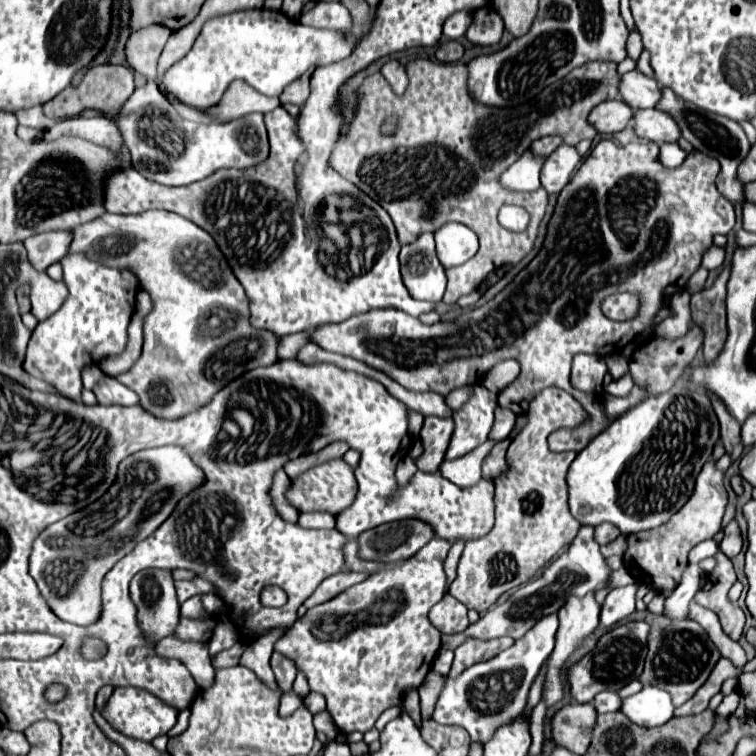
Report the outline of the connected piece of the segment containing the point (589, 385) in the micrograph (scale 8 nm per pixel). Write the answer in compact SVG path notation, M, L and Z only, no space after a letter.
M577 355L573 359L573 371L571 371L571 381L577 389L595 393L603 385L607 365L603 357L597 355Z

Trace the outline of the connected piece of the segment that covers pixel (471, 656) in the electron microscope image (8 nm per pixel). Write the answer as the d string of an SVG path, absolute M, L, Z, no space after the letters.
M499 637L499 639L491 639L491 641L467 639L463 645L459 645L455 649L455 659L453 659L449 677L461 675L467 667L471 667L471 665L475 665L479 661L493 659L495 655L499 655L501 651L505 651L513 643L515 643L515 639L511 639L511 637Z

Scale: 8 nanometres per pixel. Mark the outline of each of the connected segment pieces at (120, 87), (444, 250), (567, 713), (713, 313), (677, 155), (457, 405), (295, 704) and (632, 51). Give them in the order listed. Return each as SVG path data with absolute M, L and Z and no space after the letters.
M97 65L97 67L89 67L85 71L85 75L81 77L79 85L69 85L59 95L55 95L51 101L43 103L43 111L45 111L47 117L75 115L75 113L79 113L83 109L89 109L89 107L115 113L119 109L119 105L133 93L133 89L135 89L135 85L133 85L133 71L129 67Z
M461 223L443 225L439 231L435 231L435 241L437 241L437 257L445 269L463 265L479 249L477 235Z
M569 703L561 707L551 719L551 733L557 745L583 755L591 743L591 729L595 723L595 707L591 703Z
M725 269L713 287L691 295L691 319L703 331L703 351L705 363L711 363L723 351L727 341L727 325L725 325L725 295L727 295L727 277L729 269Z
M663 143L659 151L659 159L665 167L679 167L679 163L687 157L687 153L677 143Z
M471 385L457 387L457 389L453 389L453 391L447 395L447 405L449 405L453 411L457 411L457 409L461 409L463 403L467 403L469 397L471 397Z
M285 693L283 695L283 701L281 701L281 707L279 707L279 711L281 711L281 715L291 715L295 709L299 709L301 707L301 699L295 695L295 693Z
M631 31L629 33L629 39L627 39L627 51L629 51L629 57L633 61L639 59L641 51L643 51L643 45L641 45L641 35L637 31Z

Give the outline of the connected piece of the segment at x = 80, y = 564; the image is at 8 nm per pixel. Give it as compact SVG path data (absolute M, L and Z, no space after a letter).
M169 445L169 447L157 447L157 449L145 449L137 451L135 455L129 455L119 463L117 479L107 489L103 497L99 497L95 503L87 505L85 509L71 513L69 517L49 525L33 543L33 553L29 557L31 561L31 577L35 579L37 587L41 589L41 595L51 605L53 613L69 623L75 625L91 625L99 619L101 613L101 581L105 573L127 553L133 551L133 547L147 539L173 511L173 507L179 503L181 497L185 497L191 489L199 487L203 483L201 469L187 457L183 447Z

